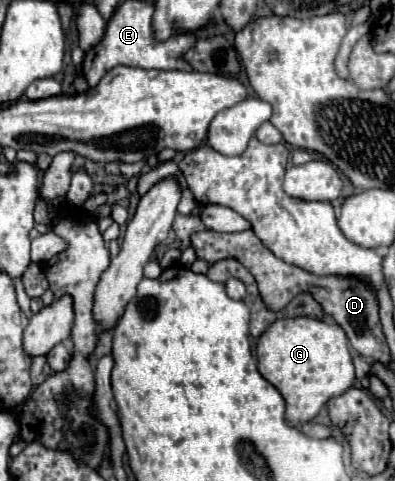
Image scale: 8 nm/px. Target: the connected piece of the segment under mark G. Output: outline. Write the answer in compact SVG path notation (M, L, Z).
M305 316L281 318L261 334L257 342L257 368L285 398L285 420L289 426L311 422L331 398L343 394L355 382L355 368L341 326Z

